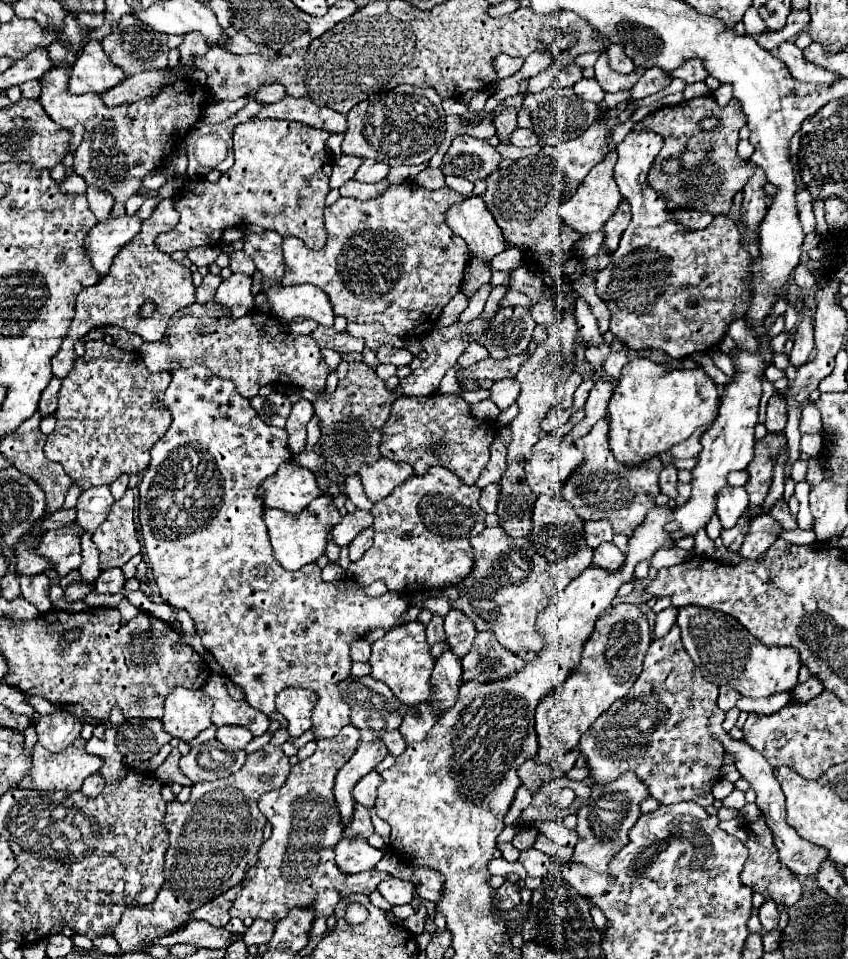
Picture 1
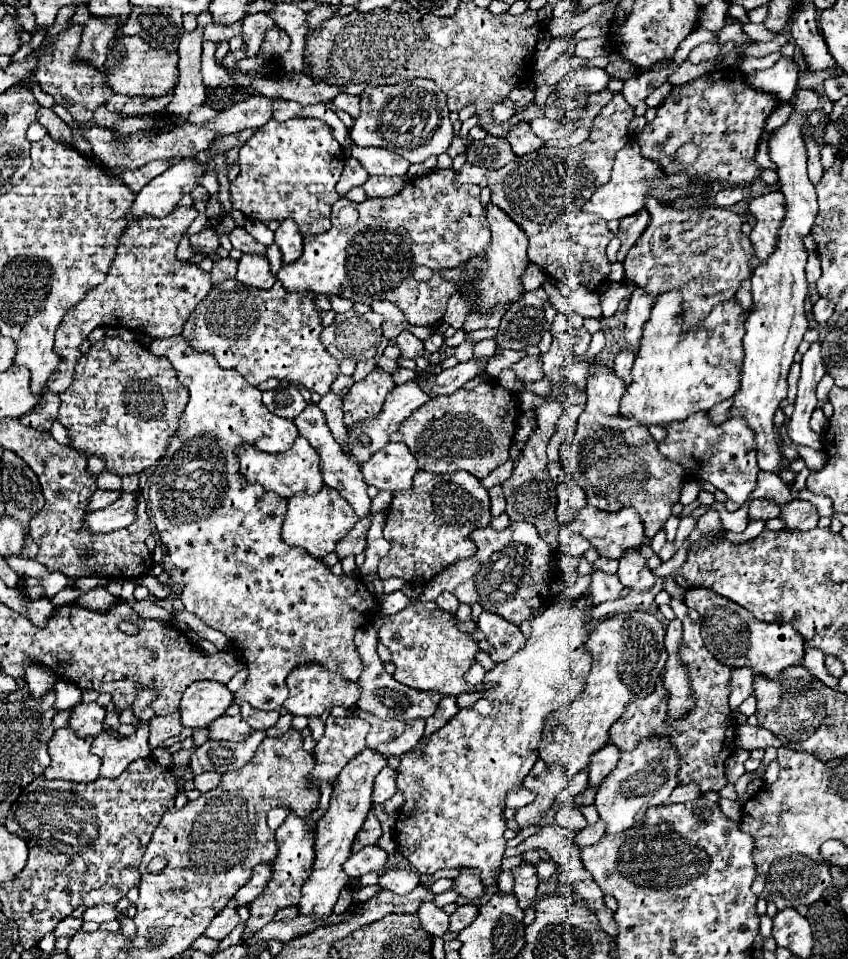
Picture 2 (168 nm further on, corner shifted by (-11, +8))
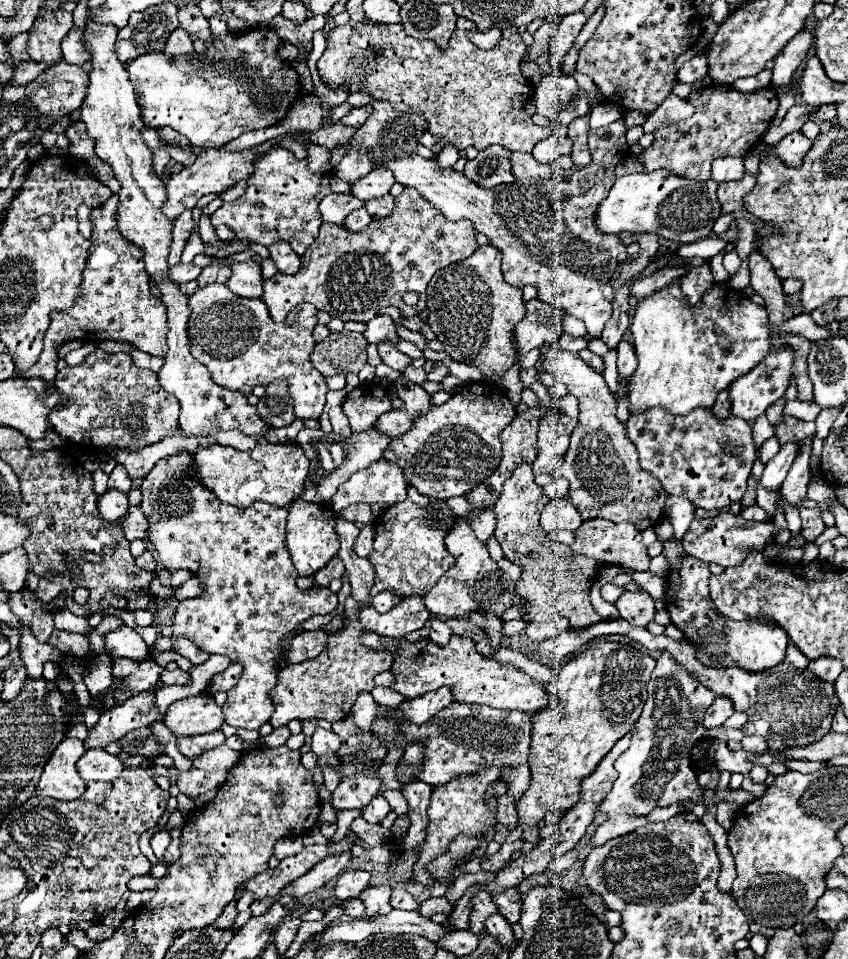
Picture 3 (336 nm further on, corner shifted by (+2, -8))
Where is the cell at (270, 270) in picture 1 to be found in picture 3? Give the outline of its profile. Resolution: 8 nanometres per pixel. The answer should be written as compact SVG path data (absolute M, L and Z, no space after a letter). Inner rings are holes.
M279 240L279 242L271 244L269 252L271 252L271 260L277 264L279 272L295 274L301 268L299 256L293 252L293 248L285 240Z

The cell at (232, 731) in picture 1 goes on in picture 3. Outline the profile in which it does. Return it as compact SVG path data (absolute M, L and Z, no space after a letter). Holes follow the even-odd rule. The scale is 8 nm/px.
M221 730L211 732L211 734L199 734L199 736L185 736L185 738L177 738L177 746L179 752L183 756L187 756L189 760L201 756L203 752L219 746L225 742L225 734Z

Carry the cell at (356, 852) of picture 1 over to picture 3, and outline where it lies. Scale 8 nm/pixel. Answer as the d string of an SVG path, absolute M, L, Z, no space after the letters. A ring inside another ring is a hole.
M347 870L337 878L335 898L337 900L351 900L357 898L369 886L371 874L365 870Z

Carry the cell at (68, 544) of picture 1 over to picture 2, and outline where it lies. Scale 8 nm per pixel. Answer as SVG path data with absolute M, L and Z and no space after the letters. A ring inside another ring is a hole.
M124 494L114 504L98 512L86 512L84 530L90 530L94 534L104 534L126 528L134 522L134 506L136 506L136 494Z

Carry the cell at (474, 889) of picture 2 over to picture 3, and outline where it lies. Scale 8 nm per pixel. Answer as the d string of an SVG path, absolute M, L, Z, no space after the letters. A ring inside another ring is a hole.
M479 892L473 898L473 912L471 912L471 920L469 920L469 930L473 934L481 934L485 930L485 920L489 916L493 916L497 912L497 906L491 900L489 892Z

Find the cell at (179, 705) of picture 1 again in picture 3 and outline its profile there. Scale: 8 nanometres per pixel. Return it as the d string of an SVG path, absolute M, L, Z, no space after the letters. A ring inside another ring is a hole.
M189 696L185 700L173 702L163 718L163 724L175 736L195 736L195 734L209 734L221 728L225 716L221 708L215 704L213 696Z

